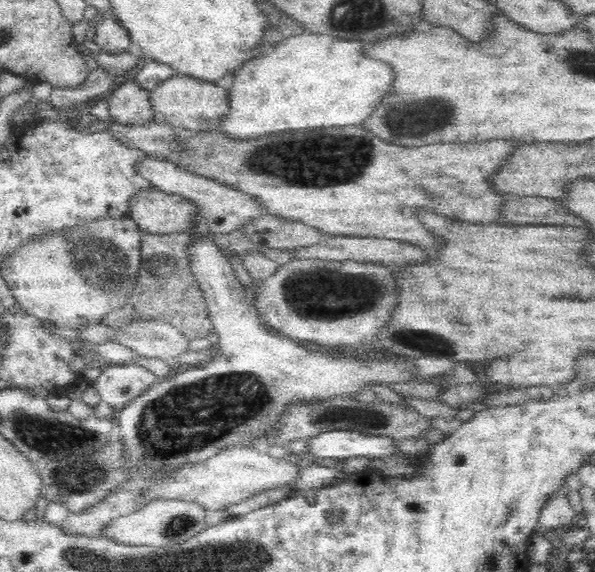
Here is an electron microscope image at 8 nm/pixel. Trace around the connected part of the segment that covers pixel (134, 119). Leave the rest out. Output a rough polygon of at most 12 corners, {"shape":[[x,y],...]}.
{"shape":[[126,81],[108,99],[115,122],[154,119],[149,90]]}

